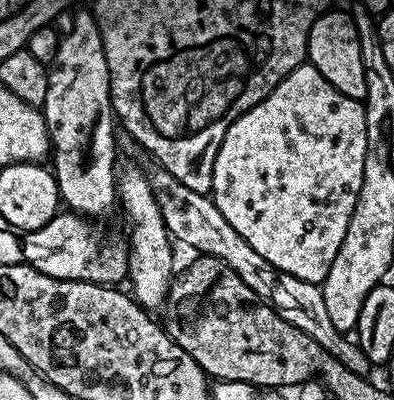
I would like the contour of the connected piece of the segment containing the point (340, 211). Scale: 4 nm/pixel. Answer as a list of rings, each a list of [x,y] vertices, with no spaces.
[[[303,62],[287,78],[280,80],[267,94],[267,98],[260,100],[251,110],[247,110],[227,130],[223,142],[219,146],[219,154],[215,158],[213,167],[213,191],[211,197],[219,213],[231,224],[236,233],[243,236],[248,246],[265,258],[271,266],[279,271],[294,275],[295,278],[303,279],[304,282],[320,285],[327,278],[327,270],[331,270],[331,262],[335,262],[335,254],[339,254],[339,246],[343,246],[343,234],[347,234],[347,222],[351,222],[351,214],[355,210],[355,202],[361,193],[363,186],[363,162],[367,158],[367,118],[365,106],[362,101],[355,98],[347,98],[347,94],[339,94],[319,70],[308,62]]]

